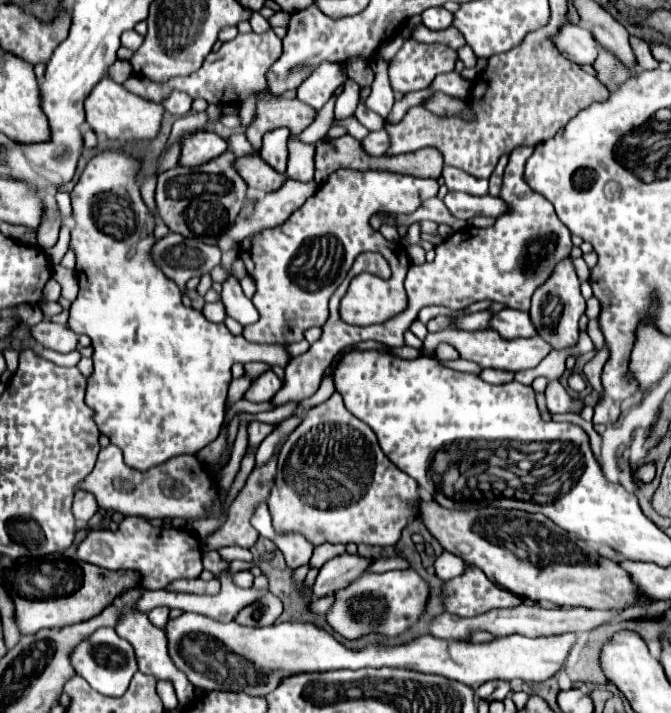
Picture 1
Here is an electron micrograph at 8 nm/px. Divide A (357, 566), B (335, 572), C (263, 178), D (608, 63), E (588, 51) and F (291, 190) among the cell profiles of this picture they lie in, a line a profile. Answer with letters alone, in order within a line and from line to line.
A B
C
D
E
F

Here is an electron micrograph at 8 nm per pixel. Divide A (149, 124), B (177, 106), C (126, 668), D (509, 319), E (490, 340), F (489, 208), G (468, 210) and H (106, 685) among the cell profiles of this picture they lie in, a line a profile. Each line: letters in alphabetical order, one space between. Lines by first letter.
A
B
C H
D
E
F G

